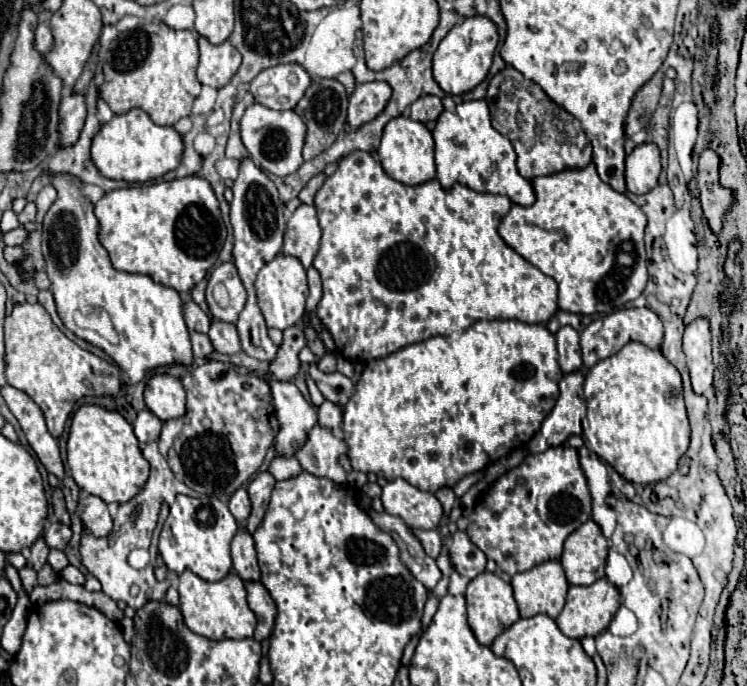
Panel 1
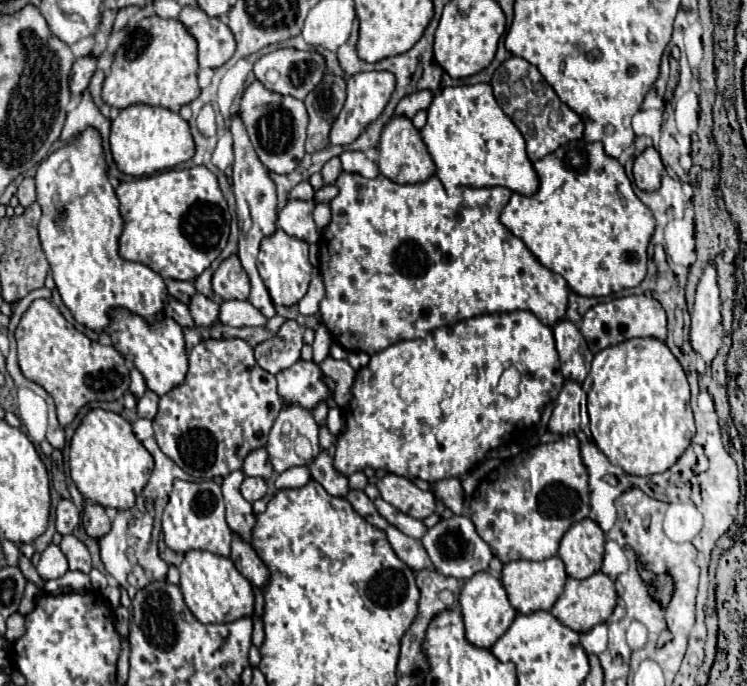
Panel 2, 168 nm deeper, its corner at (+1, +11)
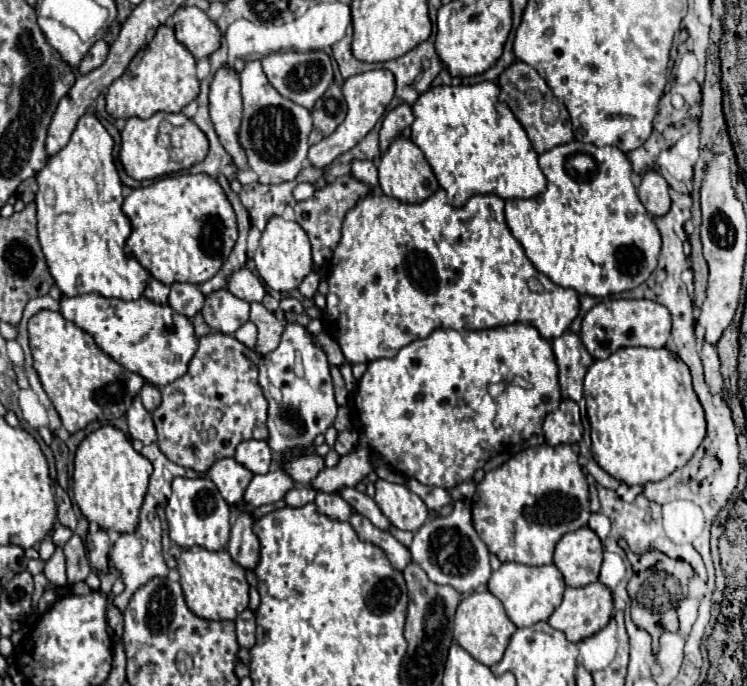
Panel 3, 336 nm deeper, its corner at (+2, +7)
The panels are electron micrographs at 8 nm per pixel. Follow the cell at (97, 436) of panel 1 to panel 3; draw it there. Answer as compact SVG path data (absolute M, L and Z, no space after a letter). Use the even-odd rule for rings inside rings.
M103 426L91 432L75 452L73 494L81 514L95 522L101 530L115 530L117 534L135 532L139 524L139 510L147 492L153 466L145 456L133 450L131 442L115 426Z

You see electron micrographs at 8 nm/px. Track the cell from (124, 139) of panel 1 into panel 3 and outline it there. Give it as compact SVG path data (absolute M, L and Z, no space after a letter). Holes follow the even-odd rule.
M159 112L151 118L131 118L121 132L121 164L125 172L135 180L153 180L167 174L175 174L205 160L209 152L209 140L205 132L183 112L167 114Z

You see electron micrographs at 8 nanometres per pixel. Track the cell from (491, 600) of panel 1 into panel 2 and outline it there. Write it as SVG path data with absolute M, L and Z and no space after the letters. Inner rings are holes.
M476 572L470 580L466 580L460 592L460 610L464 614L466 638L480 648L492 648L494 640L498 640L498 636L506 632L506 628L512 624L516 616L516 610L508 600L502 580L494 578L490 572Z

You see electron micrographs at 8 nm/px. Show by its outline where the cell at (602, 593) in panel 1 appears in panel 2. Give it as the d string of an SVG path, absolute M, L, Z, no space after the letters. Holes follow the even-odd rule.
M596 572L584 580L576 580L576 578L568 578L562 596L558 598L558 602L552 606L552 614L568 628L572 628L574 632L586 632L596 624L602 624L608 620L608 616L612 614L614 606L618 602L618 594L614 588L614 580L610 576L606 576L604 572Z

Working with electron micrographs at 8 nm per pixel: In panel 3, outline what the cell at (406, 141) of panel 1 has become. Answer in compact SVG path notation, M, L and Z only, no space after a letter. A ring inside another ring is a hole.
M395 138L393 144L389 146L387 152L383 152L381 162L379 162L379 188L385 196L397 198L399 202L405 204L419 204L425 198L429 198L431 194L435 194L439 190L439 182L429 166L429 162L425 160L423 152L407 138Z

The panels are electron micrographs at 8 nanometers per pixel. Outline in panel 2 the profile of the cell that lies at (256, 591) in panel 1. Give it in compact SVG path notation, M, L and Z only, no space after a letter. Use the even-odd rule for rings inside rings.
M234 536L234 540L232 540L230 560L236 564L238 572L242 572L242 576L254 588L264 590L268 586L270 572L266 572L266 566L262 564L262 560L258 560L258 554L250 548L250 544L244 542L244 540L240 540L238 536Z

